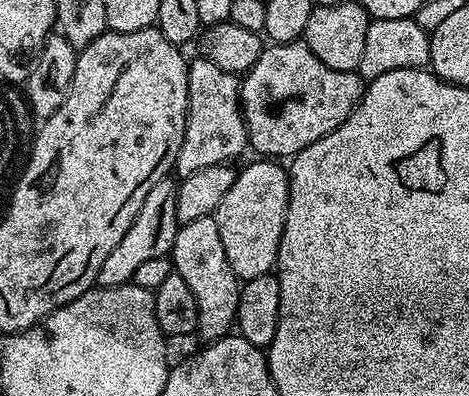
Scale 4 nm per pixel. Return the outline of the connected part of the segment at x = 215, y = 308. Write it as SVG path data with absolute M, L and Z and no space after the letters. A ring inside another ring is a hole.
M213 216L201 217L187 225L178 226L178 234L168 254L173 272L188 283L188 291L196 299L198 307L197 336L209 343L227 336L235 328L238 315L238 291L240 278L232 271L228 255L224 255L224 242L220 239L220 227Z

